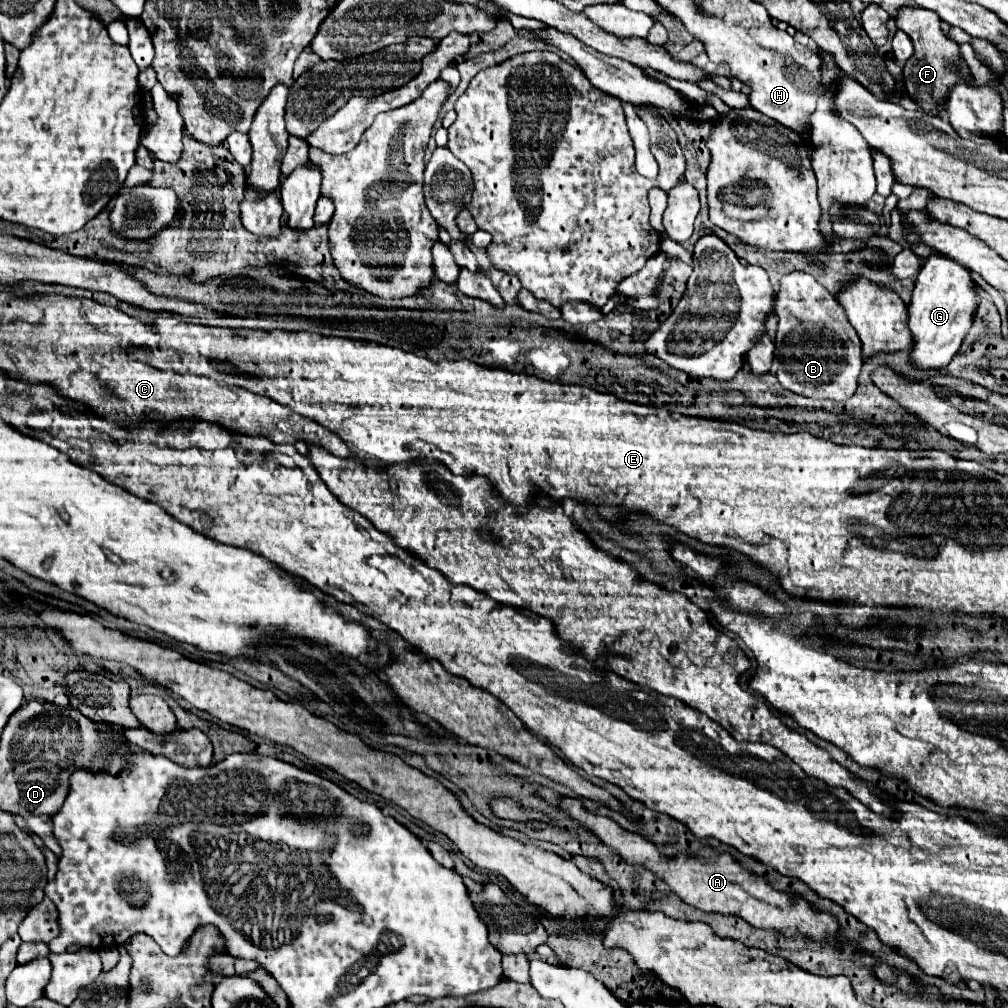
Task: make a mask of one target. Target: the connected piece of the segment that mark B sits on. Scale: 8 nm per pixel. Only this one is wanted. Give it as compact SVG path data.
M792 271L780 279L774 311L778 315L776 351L770 333L760 335L756 347L748 351L750 369L756 375L770 371L776 355L780 361L776 377L788 391L812 399L832 399L836 403L848 401L856 391L858 373L862 369L862 343L848 323L838 299L812 275Z

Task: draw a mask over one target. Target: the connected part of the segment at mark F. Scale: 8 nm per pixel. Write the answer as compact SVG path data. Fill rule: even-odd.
M900 7L896 15L896 27L908 33L914 41L914 55L904 65L904 85L908 89L908 95L918 99L930 99L930 101L944 101L948 91L958 85L966 83L970 73L964 65L964 61L958 55L958 45L952 43L940 29L940 17L934 11L920 9L920 7ZM948 63L956 63L960 67L958 73L948 71Z

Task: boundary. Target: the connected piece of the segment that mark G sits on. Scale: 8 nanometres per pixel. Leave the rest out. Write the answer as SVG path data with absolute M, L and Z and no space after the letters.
M934 253L924 261L922 269L916 275L914 295L908 305L908 325L914 335L912 363L916 367L944 367L958 353L968 329L974 323L974 315L978 309L978 297L974 287L976 283L972 281L970 269L948 259L946 255Z

